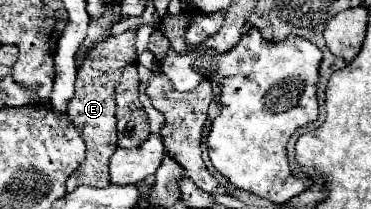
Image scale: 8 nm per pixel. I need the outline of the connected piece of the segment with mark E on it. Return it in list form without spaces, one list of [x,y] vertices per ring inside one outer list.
[[[127,30],[115,38],[105,38],[99,42],[85,58],[83,66],[77,70],[75,98],[69,104],[67,116],[73,126],[79,126],[81,136],[87,144],[87,156],[81,166],[69,176],[67,192],[75,190],[81,184],[105,188],[111,184],[109,178],[109,160],[117,150],[117,126],[115,126],[115,86],[119,84],[121,72],[125,66],[137,60],[135,54],[135,30]]]

